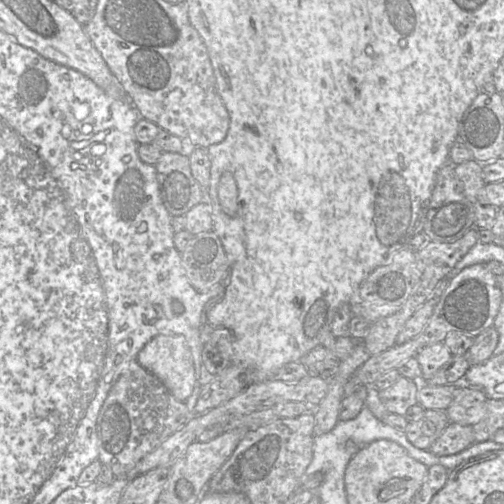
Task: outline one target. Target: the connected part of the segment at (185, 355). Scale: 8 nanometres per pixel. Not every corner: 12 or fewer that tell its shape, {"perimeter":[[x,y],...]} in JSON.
{"perimeter":[[157,335],[137,363],[179,401],[195,386],[182,336]]}

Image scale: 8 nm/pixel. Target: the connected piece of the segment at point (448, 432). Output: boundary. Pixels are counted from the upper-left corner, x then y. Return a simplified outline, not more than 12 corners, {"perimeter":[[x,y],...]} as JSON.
{"perimeter":[[449,423],[428,451],[454,455],[474,442],[473,425]]}

